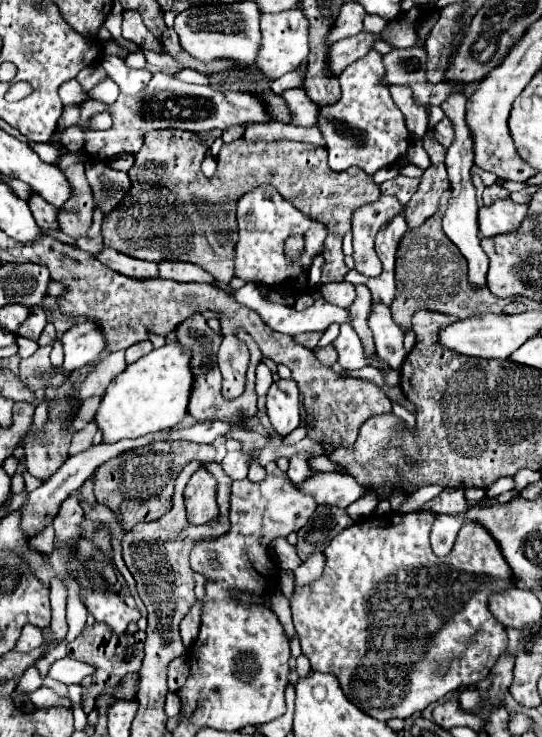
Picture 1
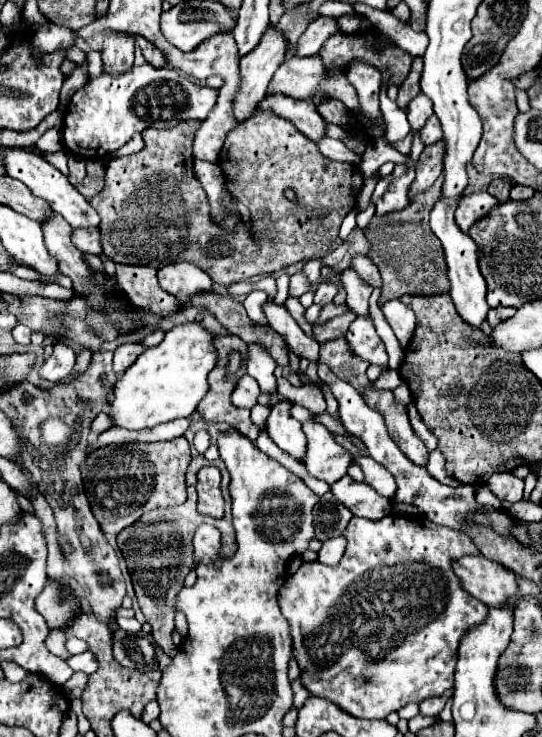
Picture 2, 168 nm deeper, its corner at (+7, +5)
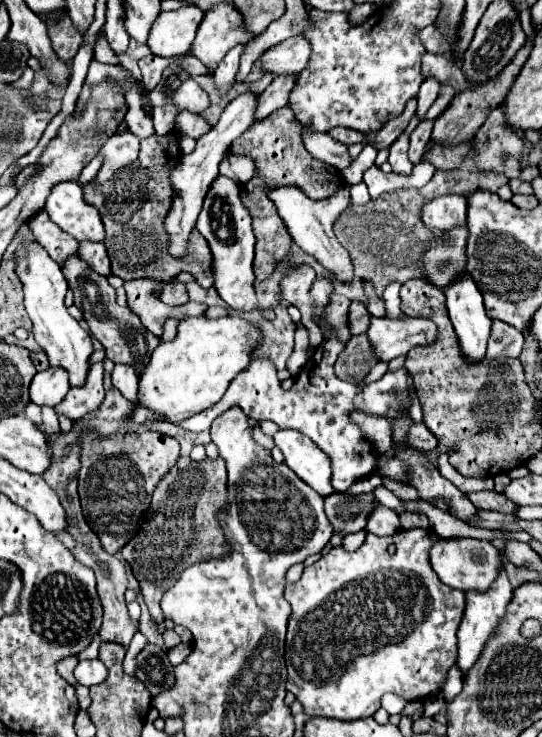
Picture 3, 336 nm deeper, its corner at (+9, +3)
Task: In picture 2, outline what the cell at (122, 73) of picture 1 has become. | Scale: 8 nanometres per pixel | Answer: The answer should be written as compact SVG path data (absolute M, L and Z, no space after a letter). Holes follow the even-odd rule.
M110 34L104 40L104 50L102 50L102 62L104 70L110 76L122 76L134 66L134 40L124 36L124 34Z

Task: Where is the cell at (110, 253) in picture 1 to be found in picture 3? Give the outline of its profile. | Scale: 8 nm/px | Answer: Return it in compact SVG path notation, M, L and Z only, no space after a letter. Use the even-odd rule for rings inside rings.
M124 282L124 290L128 294L128 306L138 314L144 328L148 328L154 336L162 336L164 322L168 318L184 320L188 316L202 316L206 312L206 304L200 302L188 302L180 308L170 308L160 302L158 296L152 294L154 286L158 282Z

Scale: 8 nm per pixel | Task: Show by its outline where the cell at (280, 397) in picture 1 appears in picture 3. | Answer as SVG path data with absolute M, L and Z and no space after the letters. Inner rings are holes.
M278 430L274 434L276 446L284 452L284 462L312 486L322 498L336 494L332 488L332 464L328 454L324 454L312 440L296 430Z

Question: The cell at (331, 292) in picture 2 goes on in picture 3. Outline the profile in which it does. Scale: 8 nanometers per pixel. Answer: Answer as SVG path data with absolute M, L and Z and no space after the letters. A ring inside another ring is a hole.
M298 264L288 268L286 276L280 280L280 292L282 300L290 306L296 306L302 312L301 323L309 331L309 346L317 348L323 341L323 335L312 320L312 302L308 298L308 290L316 278L316 272L306 266Z

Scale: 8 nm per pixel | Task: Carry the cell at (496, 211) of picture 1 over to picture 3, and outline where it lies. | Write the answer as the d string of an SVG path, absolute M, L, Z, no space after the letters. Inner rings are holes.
M446 194L430 200L420 218L426 228L430 230L450 230L452 226L464 226L466 224L466 198L458 194Z

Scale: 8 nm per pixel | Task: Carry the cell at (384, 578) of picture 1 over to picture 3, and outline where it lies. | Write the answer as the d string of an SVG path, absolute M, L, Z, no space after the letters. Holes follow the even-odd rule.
M402 530L396 534L396 538L380 538L374 534L368 534L364 544L356 552L328 552L318 562L304 568L304 574L298 582L286 586L286 600L292 604L292 616L288 622L288 636L286 636L286 668L288 668L288 682L286 690L296 696L296 700L302 704L304 714L314 718L336 718L336 720L358 720L364 716L372 716L380 708L380 698L386 692L394 692L398 696L404 696L408 700L422 700L430 694L436 694L442 690L448 670L456 664L456 630L460 626L460 620L464 616L466 598L462 590L454 590L450 586L444 586L436 572L432 570L428 562L428 550L432 548L432 542L436 542L436 532L432 530ZM388 544L396 546L394 554L388 554Z

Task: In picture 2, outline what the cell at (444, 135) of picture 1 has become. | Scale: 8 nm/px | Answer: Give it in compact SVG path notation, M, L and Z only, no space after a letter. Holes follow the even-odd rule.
M430 116L420 132L422 132L422 142L424 144L434 144L434 142L442 140L442 126L438 124L436 116Z

